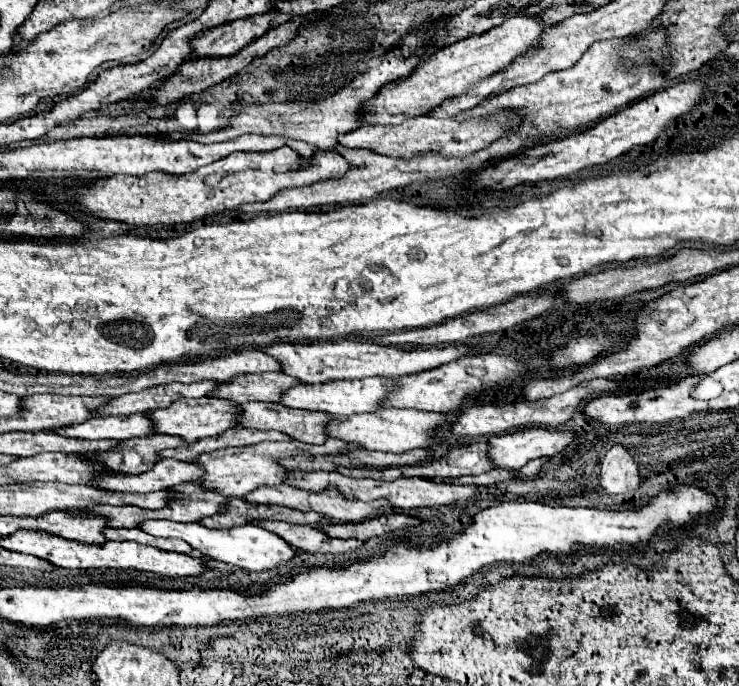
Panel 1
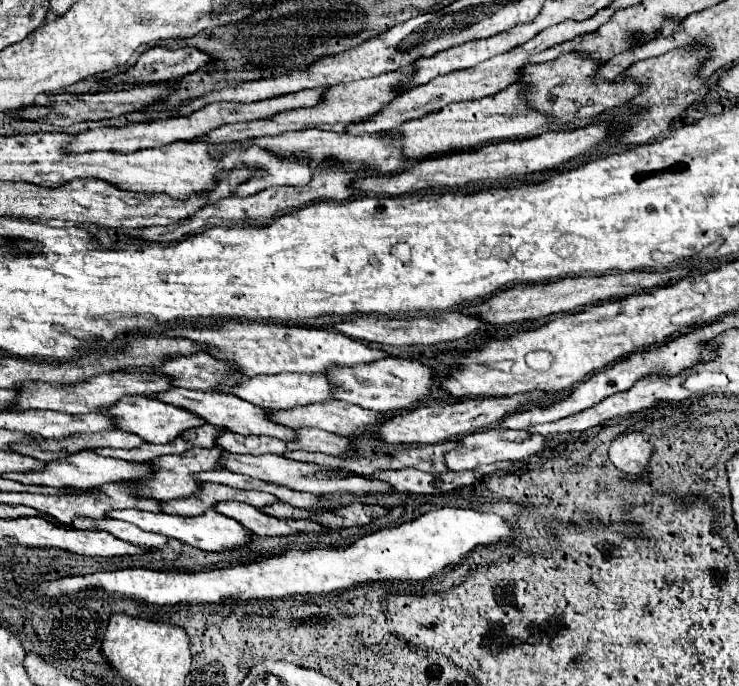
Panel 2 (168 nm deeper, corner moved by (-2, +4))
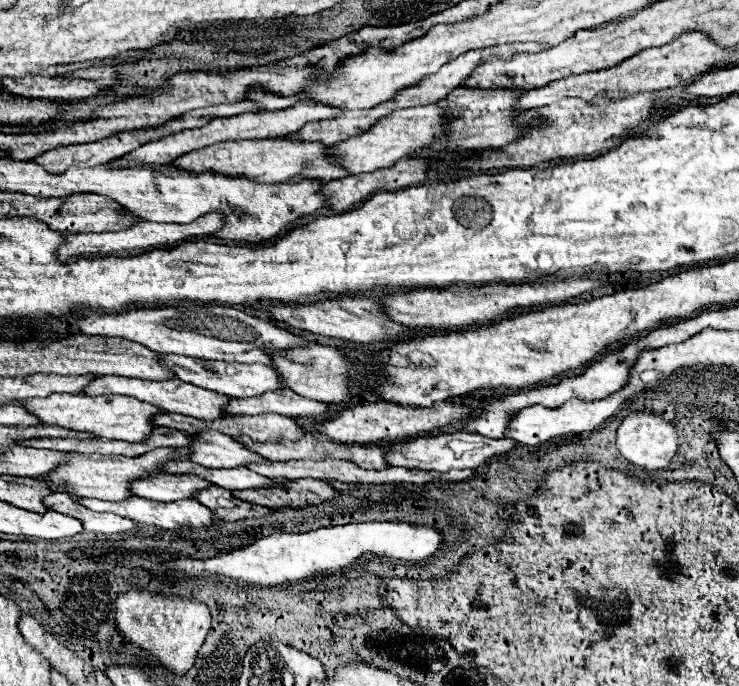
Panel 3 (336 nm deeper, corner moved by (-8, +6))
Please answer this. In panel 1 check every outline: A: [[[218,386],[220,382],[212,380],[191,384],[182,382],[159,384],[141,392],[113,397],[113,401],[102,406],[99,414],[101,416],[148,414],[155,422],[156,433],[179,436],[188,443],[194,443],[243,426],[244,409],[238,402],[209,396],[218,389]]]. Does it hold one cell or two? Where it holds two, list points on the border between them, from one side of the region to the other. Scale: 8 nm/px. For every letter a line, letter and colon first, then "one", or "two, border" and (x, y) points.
A: two, border (208, 396), (204, 395), (195, 398), (179, 397), (171, 405), (154, 409), (147, 413)

